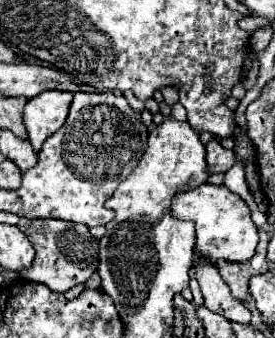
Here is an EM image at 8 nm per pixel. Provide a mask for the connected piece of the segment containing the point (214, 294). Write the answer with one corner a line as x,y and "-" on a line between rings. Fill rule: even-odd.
197,258
195,260
195,278
199,280
205,306
227,320
235,322
251,322
251,312
243,302
237,302
237,298
231,296
229,286
225,286
225,280
221,280
221,274
213,262

